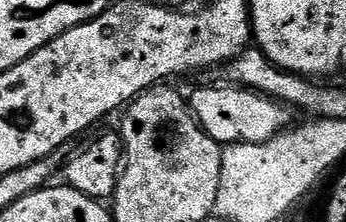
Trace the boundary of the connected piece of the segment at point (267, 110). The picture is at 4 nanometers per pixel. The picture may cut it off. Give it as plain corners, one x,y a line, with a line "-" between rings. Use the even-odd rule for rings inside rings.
197,88
188,93
189,111
201,123
201,129
217,144
266,144
290,127
290,109
276,100
269,100
250,88

